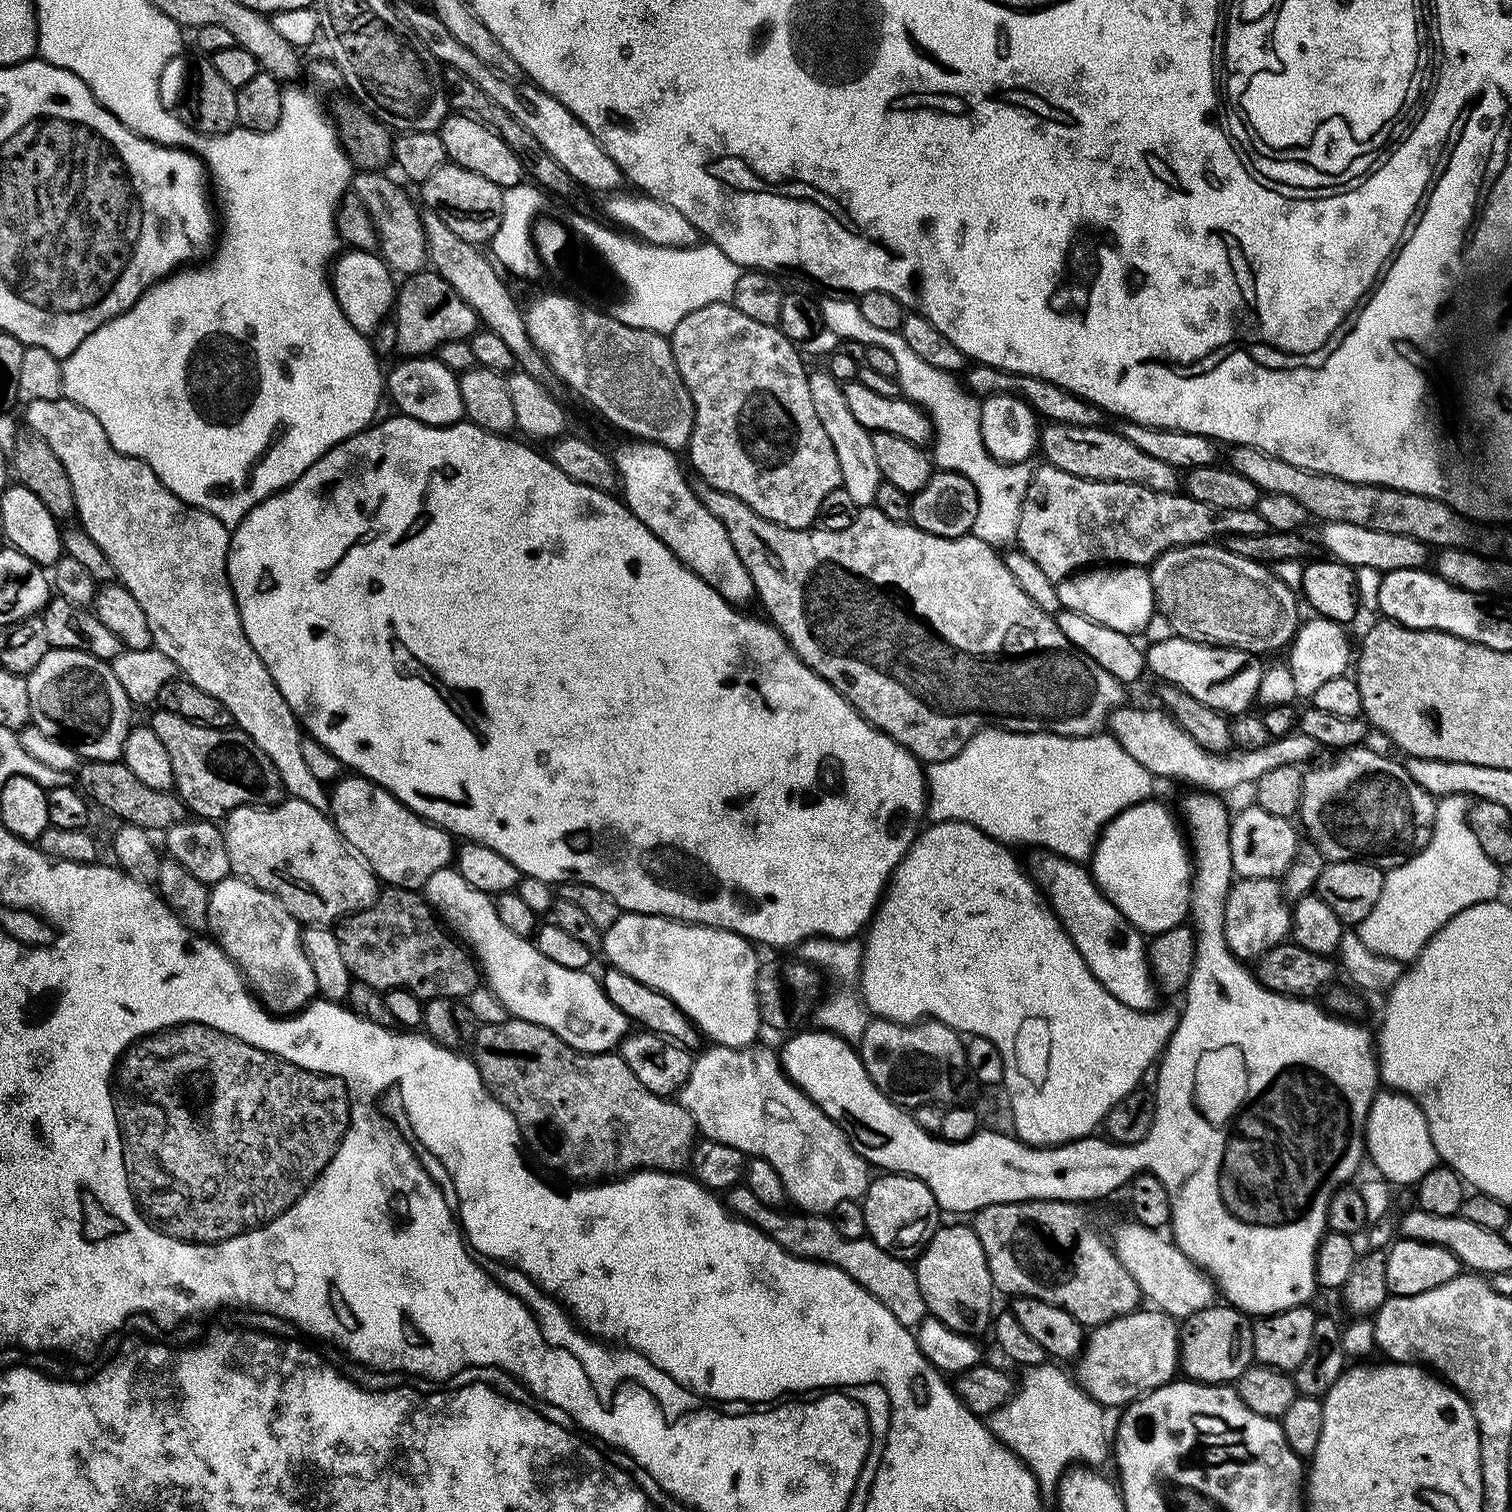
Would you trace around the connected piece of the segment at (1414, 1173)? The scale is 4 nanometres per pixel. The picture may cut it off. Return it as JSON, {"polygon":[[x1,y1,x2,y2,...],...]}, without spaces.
{"polygon":[[1401,1095,1396,1108,1380,1108,1373,1106,1364,1123,1364,1146,1367,1159,1377,1168,1379,1175,1389,1185,1408,1184,1414,1186,1430,1170,1438,1167,1440,1155,1434,1146,1434,1138,1430,1138,1430,1126,1426,1122,1426,1114,1417,1106,1410,1096]]}

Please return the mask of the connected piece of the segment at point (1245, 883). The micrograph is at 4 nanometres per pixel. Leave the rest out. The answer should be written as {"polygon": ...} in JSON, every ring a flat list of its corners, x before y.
{"polygon":[[1240,878,1226,898,1226,942,1242,962,1255,961,1271,948,1285,943,1292,931,1292,910,1281,881,1276,878]]}

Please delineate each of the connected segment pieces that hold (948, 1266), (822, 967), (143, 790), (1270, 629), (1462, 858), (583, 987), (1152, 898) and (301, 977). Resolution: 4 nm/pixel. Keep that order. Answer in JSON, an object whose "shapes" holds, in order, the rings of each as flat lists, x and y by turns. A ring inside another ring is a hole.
{"shapes":[[[948,1224,937,1228,930,1242,915,1257,914,1267,922,1298,926,1298,929,1316,938,1318,942,1326,950,1326,963,1336,980,1338,991,1329,994,1319,992,1296,994,1289,990,1278,990,1266,986,1266,986,1250,978,1242,975,1227,964,1224]],[[813,938,799,945,799,955,813,968,828,976,838,987,832,993,825,995,815,1009,815,1019,820,1019,821,1029,833,1032,849,1042,859,1042,862,1034,866,1034,866,1026,870,1013,857,992,860,978,860,965,864,962,864,945,859,939,829,940,827,938],[801,952,801,953,800,953],[828,975,828,976,827,976]],[[89,760,81,763,78,768,78,787,93,805,105,808,112,816,117,816,117,821,133,824,139,828,147,828,153,834,163,833,172,824,181,824,189,819,190,813,175,791,163,792,145,786,133,772,120,760]],[[1216,542,1207,544,1187,544,1181,548,1172,548,1168,552,1163,552,1157,560,1148,568,1148,577,1152,583,1154,590,1154,598,1156,599,1156,612,1166,618,1166,622,1170,622,1173,633,1175,635,1193,640,1199,644,1215,644,1217,648,1237,648,1243,652,1253,654,1261,654,1260,652,1276,652,1287,649,1292,643,1292,637,1295,636,1298,627,1298,619,1296,620,1296,600,1298,604,1298,596,1295,591,1291,592,1278,577,1275,571,1269,567,1251,560,1250,558,1242,558,1238,554,1234,554,1229,548,1221,546]],[[1467,796,1443,797,1436,805,1436,825,1427,846,1404,864,1385,871,1382,898,1378,898,1378,906,1374,906,1374,910,1370,910,1370,914,1362,918,1362,922,1354,928,1367,950,1401,962,1416,960,1432,936,1438,934,1438,930,1442,930,1442,926,1446,926,1450,918,1454,918,1470,906,1484,904,1501,895,1499,893,1501,869,1490,858,1486,858,1482,846,1478,846,1478,838,1468,825,1469,807,1470,800]],[[449,866,438,870,438,874,434,874,430,882,424,884,422,895,438,913,439,919,461,941,466,942,487,987,491,988,494,995,502,1002,502,1006,506,1006,509,1017,546,1026,546,1030,558,1034,562,1042,578,1049,579,1052,613,1051,628,1035,630,1031,628,1016,618,1006,614,1006,614,1002,610,1002,610,998,604,993,603,983,597,977,595,980,590,974,591,971,566,970,566,966,550,962,550,958,539,952,529,937,513,934,508,927,502,926,502,922,498,919,495,899,482,890,474,890,474,886,470,886,470,882,466,882,466,878,462,878,462,874,456,871,455,867]],[[1149,798,1113,818,1101,832,1090,857,1096,885,1144,934,1165,932,1185,923,1192,903,1194,864,1185,833,1171,810,1154,801]],[[234,875,211,885,207,931,240,967,249,989,269,1012,283,1018,307,1008,317,999,314,966,310,966,310,958,306,958,300,937,302,925,272,892]]]}

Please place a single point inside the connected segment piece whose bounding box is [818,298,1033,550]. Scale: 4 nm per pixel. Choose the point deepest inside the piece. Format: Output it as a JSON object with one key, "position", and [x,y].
{"position":[954,412]}

